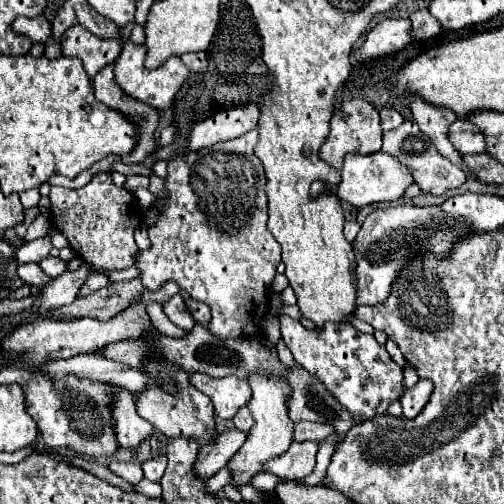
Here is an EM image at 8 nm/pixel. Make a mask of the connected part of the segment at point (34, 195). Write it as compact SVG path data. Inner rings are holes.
M31 188L31 190L27 190L27 192L21 192L19 194L19 198L21 198L21 204L25 206L25 208L31 208L31 206L37 206L39 204L39 190L37 188Z

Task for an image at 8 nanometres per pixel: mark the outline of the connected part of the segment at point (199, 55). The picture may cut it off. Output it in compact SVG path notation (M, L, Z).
M193 52L181 56L181 62L191 70L191 72L203 72L207 68L207 56L205 52Z

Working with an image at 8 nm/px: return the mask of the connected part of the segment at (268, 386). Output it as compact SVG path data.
M251 374L249 386L253 390L253 398L249 402L249 410L255 418L255 426L251 428L251 434L247 436L245 444L239 448L235 458L227 464L231 470L231 484L235 488L249 484L251 478L259 472L263 472L265 462L269 462L275 456L281 456L289 450L293 442L293 422L287 418L287 386L279 382L279 378L267 378L263 374Z

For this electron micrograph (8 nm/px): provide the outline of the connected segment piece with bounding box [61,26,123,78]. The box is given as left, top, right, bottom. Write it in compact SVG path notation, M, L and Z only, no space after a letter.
M71 26L67 30L67 34L63 34L61 38L61 48L65 56L75 56L83 62L85 72L89 74L89 78L93 78L99 70L103 70L105 66L113 64L115 58L119 58L123 42L115 40L103 40L95 34L91 34L89 30L85 30L83 26Z

